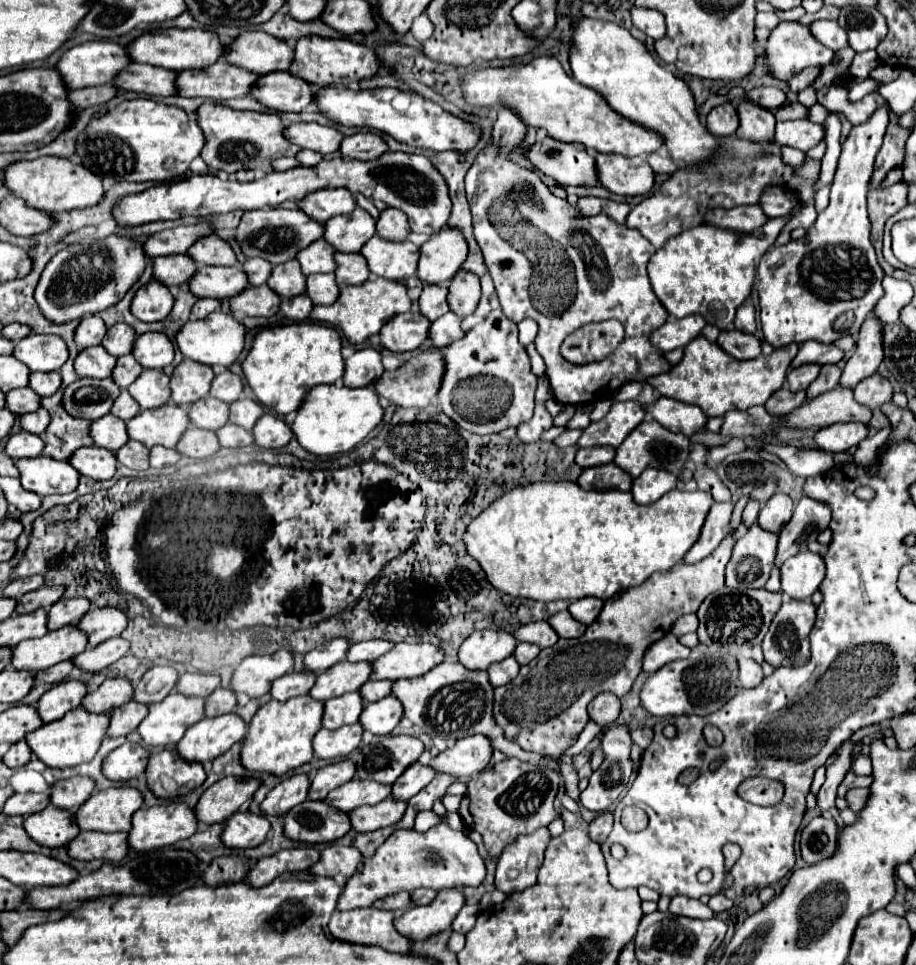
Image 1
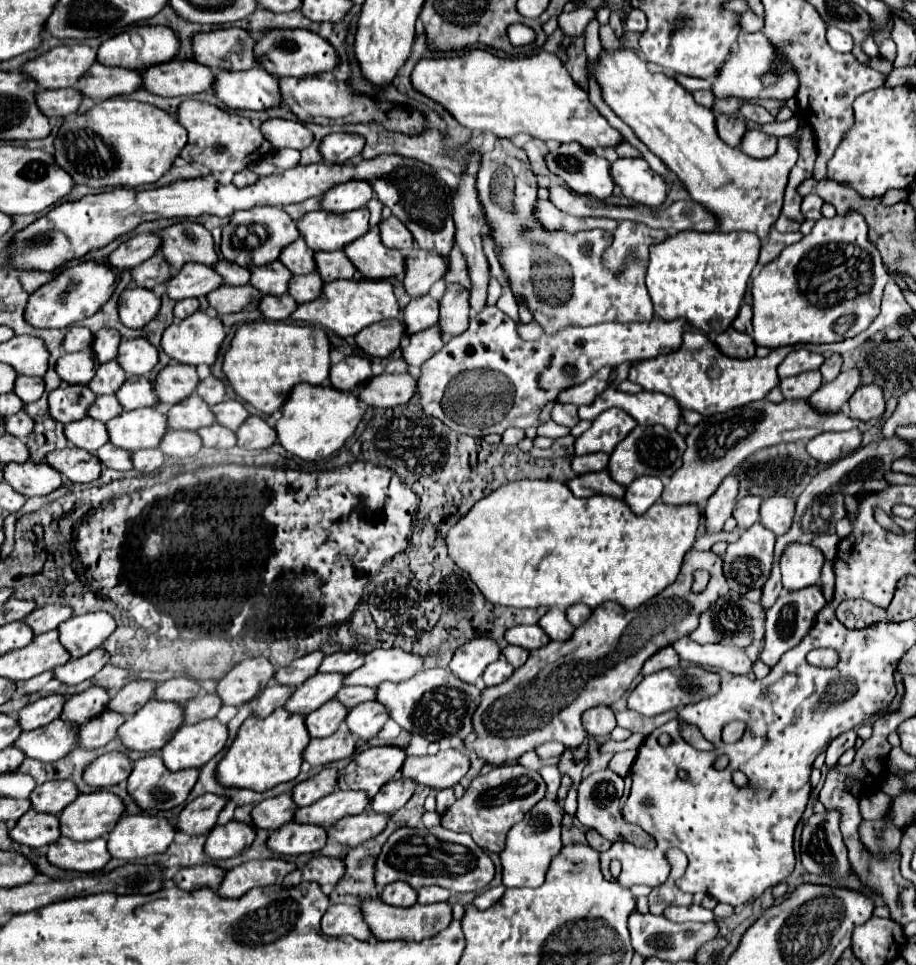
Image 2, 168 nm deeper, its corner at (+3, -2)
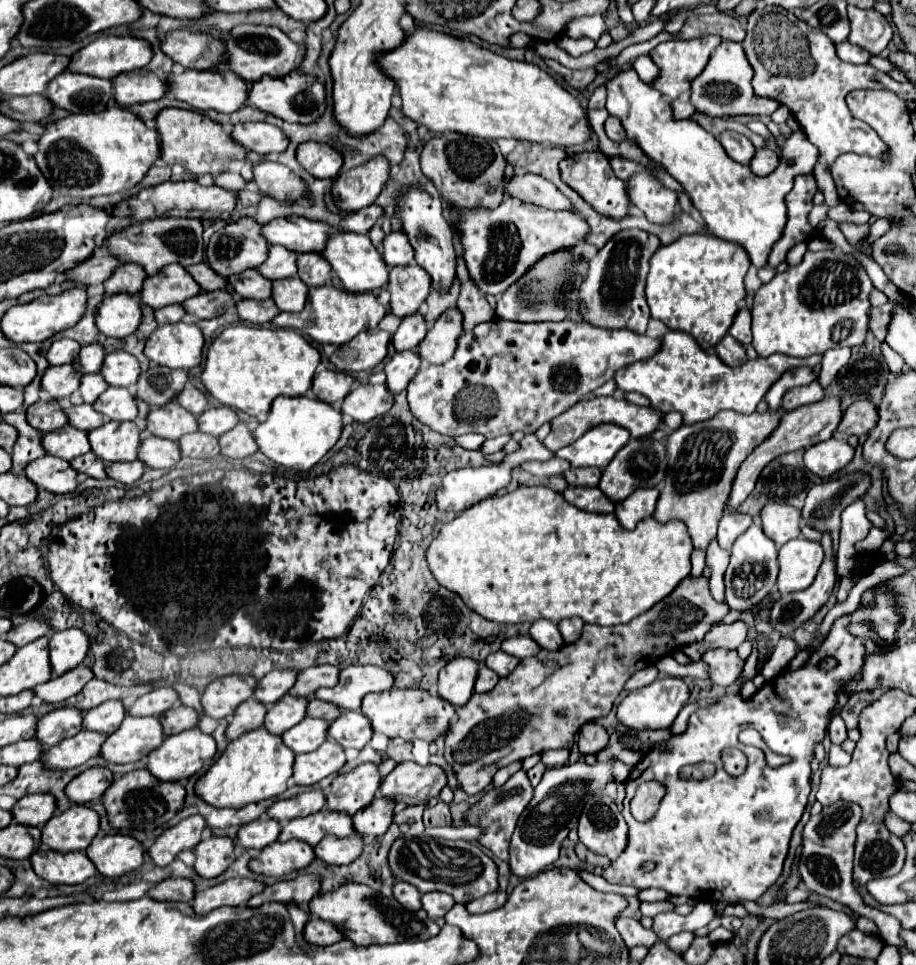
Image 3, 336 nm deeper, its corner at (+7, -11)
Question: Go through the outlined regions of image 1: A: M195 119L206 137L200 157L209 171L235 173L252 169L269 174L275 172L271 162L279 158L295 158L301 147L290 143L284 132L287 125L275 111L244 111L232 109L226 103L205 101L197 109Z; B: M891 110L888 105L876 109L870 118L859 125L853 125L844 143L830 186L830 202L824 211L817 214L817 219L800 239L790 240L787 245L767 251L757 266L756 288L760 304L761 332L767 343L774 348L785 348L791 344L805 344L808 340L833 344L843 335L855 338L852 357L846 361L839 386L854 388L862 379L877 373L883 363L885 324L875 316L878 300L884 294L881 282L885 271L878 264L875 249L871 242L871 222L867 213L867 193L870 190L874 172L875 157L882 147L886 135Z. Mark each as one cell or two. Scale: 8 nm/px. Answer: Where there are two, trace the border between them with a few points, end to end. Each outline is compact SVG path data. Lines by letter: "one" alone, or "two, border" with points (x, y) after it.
A: one
B: two, border (873, 311), (861, 323), (855, 338)

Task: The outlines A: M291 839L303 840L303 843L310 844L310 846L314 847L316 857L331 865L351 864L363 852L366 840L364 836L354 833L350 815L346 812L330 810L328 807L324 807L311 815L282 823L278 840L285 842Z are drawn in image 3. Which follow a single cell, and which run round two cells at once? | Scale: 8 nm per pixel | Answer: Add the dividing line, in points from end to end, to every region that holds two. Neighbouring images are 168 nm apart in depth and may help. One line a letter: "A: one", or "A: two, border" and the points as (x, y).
A: two, border (353, 833), (343, 837), (327, 833), (314, 847)

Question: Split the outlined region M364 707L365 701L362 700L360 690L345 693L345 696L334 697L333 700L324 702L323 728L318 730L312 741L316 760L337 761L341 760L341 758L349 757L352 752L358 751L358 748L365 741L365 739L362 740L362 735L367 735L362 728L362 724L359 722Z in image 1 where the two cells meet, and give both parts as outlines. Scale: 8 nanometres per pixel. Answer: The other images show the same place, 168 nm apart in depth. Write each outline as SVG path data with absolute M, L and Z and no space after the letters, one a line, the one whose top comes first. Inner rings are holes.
M359 691L345 693L345 696L334 697L323 705L322 726L325 729L338 729L352 725L361 719L365 701Z
M360 722L338 729L320 728L312 741L316 760L337 761L347 758L364 743L367 733Z

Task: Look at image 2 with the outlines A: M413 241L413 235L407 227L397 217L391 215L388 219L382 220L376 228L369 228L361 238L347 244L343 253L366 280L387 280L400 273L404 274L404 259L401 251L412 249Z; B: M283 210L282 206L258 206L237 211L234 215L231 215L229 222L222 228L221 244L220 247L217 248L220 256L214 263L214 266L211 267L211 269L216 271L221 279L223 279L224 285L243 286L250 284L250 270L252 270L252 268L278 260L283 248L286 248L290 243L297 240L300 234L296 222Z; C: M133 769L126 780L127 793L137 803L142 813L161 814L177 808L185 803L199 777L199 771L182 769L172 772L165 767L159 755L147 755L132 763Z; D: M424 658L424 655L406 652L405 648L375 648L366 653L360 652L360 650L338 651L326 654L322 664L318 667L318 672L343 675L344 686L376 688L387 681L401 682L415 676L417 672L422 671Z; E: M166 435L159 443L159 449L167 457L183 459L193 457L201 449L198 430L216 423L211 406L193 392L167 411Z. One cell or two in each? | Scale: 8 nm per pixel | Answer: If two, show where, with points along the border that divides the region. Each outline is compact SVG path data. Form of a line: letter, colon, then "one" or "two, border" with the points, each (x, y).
A: two, border (377, 227), (382, 243), (389, 248), (400, 251)
B: two, border (220, 256), (235, 263), (249, 270)
C: one
D: two, border (365, 653), (362, 664), (343, 675)
E: two, border (168, 428), (183, 429), (197, 432)

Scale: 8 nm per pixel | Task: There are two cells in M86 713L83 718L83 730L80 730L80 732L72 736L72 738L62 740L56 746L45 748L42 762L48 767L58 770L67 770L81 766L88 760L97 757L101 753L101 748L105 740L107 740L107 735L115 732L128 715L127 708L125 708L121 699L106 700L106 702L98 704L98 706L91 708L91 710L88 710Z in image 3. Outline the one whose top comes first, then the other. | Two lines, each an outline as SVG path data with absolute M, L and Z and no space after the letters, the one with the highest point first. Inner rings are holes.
M121 699L106 700L106 702L98 704L86 713L83 718L83 727L107 735L115 732L128 715L127 708L125 708Z
M84 728L78 734L62 740L56 746L45 748L42 762L58 770L76 768L97 757L107 740L107 734Z

